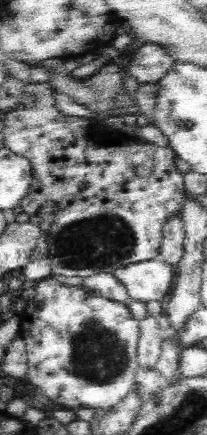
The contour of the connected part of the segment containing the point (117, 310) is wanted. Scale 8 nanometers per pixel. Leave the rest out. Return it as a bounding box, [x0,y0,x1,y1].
[19,276,140,410]

